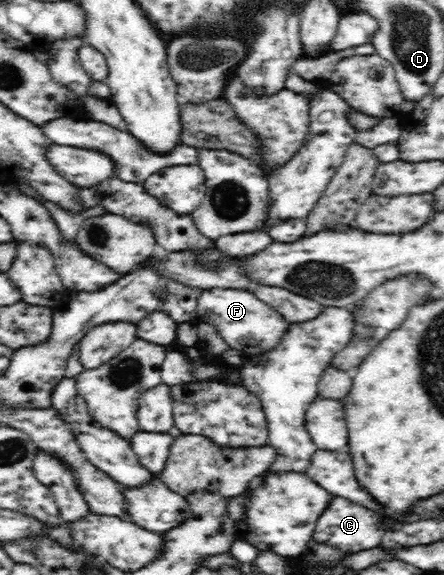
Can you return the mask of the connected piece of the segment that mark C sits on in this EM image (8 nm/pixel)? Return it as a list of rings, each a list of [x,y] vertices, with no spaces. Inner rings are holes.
[[[339,496],[332,497],[333,499],[331,499],[330,504],[321,512],[317,520],[313,539],[317,539],[319,543],[335,545],[341,551],[351,551],[351,553],[377,547],[381,543],[383,533],[385,533],[383,525],[379,523],[381,521],[381,515],[379,513],[373,513],[373,511],[369,511],[369,509],[365,509],[365,507],[349,501],[349,499],[343,499],[343,497]]]

